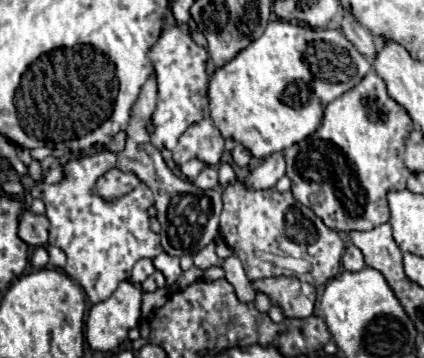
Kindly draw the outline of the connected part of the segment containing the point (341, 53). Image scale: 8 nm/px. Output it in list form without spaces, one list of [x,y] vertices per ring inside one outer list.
[[[276,20],[266,26],[266,32],[258,40],[212,74],[208,84],[208,112],[224,138],[234,138],[244,144],[254,158],[266,158],[316,132],[322,124],[324,108],[334,98],[354,88],[370,68],[372,64],[368,58],[360,56],[356,46],[340,30],[300,28],[296,24]]]

